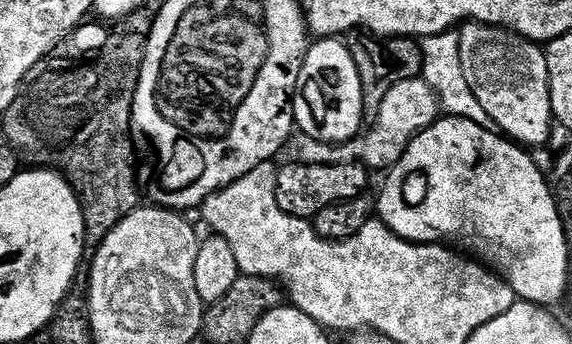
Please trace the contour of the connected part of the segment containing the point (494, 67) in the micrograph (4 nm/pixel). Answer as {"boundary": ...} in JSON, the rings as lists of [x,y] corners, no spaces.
{"boundary":[[[484,22],[466,23],[458,33],[461,69],[465,74],[466,83],[476,94],[481,107],[485,108],[485,112],[496,122],[498,129],[518,145],[524,148],[546,147],[551,142],[549,140],[555,113],[551,107],[549,68],[544,47],[523,38],[520,34],[512,34],[502,26],[490,26]]]}

